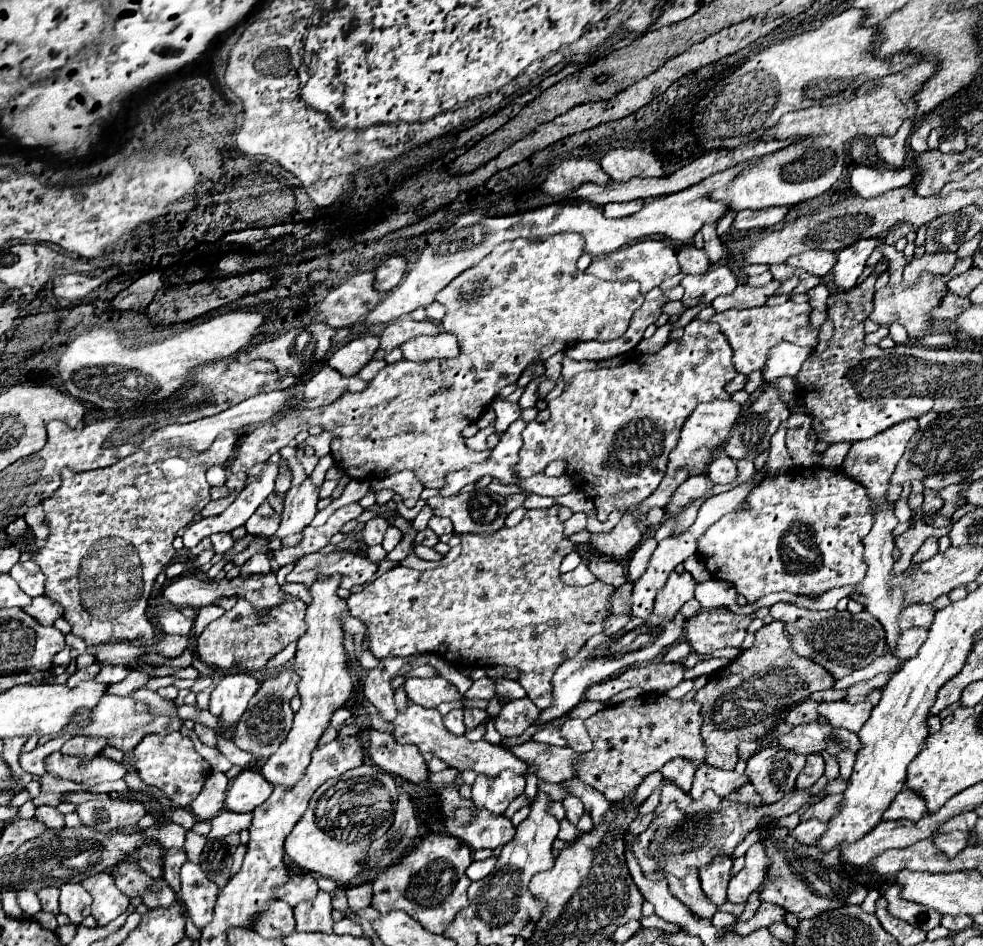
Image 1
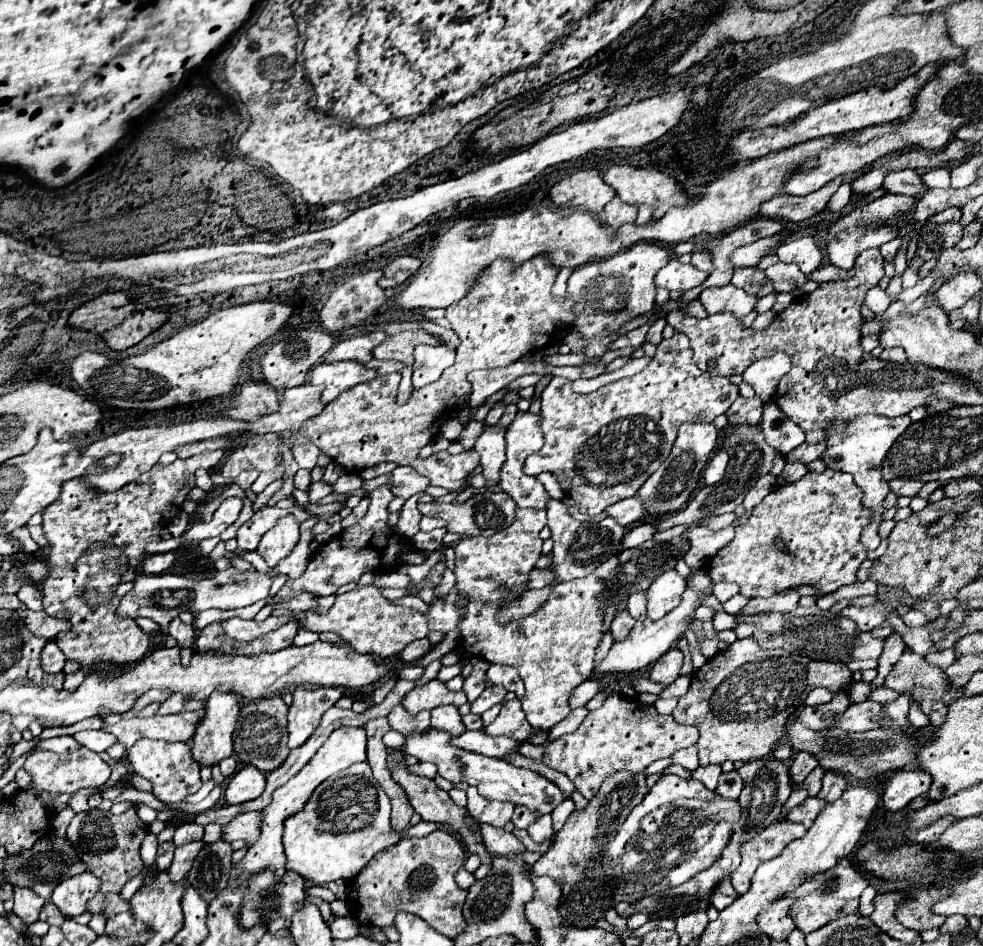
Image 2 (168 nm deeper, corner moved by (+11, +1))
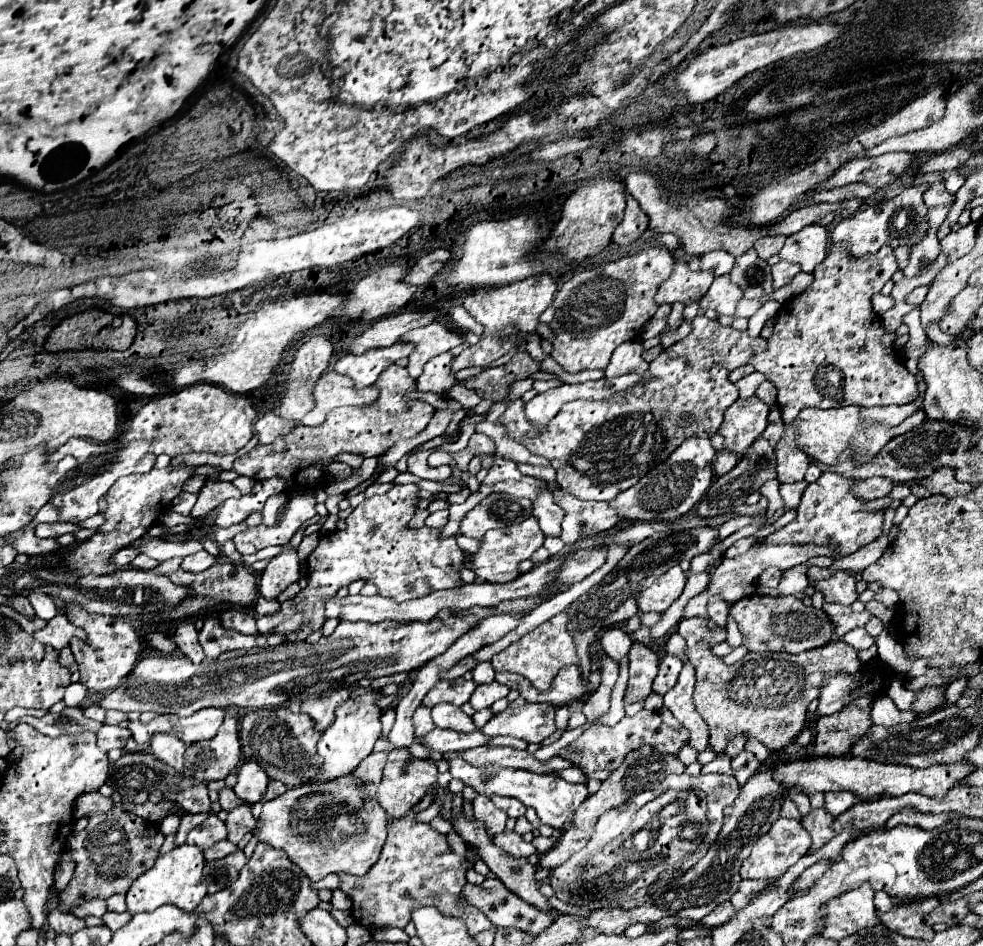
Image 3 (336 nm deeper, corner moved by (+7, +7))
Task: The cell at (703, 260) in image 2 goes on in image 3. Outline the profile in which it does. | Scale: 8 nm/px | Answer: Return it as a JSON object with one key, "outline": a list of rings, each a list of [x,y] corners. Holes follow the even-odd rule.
{"outline":[[[712,251],[702,257],[702,271],[714,271],[714,275],[726,275],[734,267],[734,257],[726,251]]]}

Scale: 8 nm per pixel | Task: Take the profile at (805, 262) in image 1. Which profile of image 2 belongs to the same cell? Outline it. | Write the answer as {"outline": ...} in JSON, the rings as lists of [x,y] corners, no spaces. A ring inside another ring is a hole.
{"outline":[[[802,237],[792,243],[780,245],[776,255],[782,263],[796,263],[804,275],[810,275],[812,271],[816,271],[822,261],[822,253],[816,247],[812,237]]]}

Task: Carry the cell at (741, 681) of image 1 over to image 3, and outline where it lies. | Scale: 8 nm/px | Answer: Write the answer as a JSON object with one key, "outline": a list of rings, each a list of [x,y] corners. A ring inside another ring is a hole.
{"outline":[[[682,619],[678,633],[686,641],[686,655],[696,667],[694,705],[696,711],[710,727],[710,747],[722,753],[726,743],[738,733],[748,733],[762,741],[768,749],[782,749],[798,737],[806,725],[806,707],[820,693],[820,681],[824,675],[836,675],[840,671],[854,673],[860,669],[858,651],[842,639],[798,653],[748,653],[734,665],[724,665],[720,657],[712,655],[710,645],[726,639],[726,629],[712,631],[708,619]],[[704,641],[700,647],[698,643]]]}

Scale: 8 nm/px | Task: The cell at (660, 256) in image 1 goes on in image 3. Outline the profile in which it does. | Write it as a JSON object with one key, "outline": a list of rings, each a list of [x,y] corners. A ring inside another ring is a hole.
{"outline":[[[646,249],[630,257],[622,257],[618,261],[606,263],[596,269],[574,273],[556,293],[552,307],[556,309],[554,319],[550,323],[550,329],[554,331],[554,349],[552,357],[556,363],[560,363],[566,371],[578,373],[584,369],[606,369],[610,363],[610,357],[618,345],[624,341],[636,339],[642,333],[642,327],[646,321],[650,321],[658,309],[658,303],[654,301],[654,295],[662,281],[670,277],[670,271],[674,271],[674,257],[668,249]]]}

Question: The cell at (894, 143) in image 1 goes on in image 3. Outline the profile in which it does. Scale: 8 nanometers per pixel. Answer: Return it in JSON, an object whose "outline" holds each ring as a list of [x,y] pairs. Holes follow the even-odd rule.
{"outline":[[[934,183],[928,187],[928,191],[924,193],[924,203],[928,207],[940,207],[940,205],[946,205],[946,203],[952,203],[954,201],[954,195],[950,195],[944,187],[944,183]]]}

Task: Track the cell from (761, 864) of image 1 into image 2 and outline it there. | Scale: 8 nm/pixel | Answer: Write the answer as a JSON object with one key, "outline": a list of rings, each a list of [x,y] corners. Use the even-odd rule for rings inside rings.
{"outline":[[[788,819],[776,821],[772,825],[768,825],[762,833],[758,833],[754,839],[746,841],[746,845],[742,845],[742,863],[740,867],[730,875],[732,879],[732,887],[738,895],[744,895],[750,889],[750,879],[756,871],[756,867],[772,857],[778,857],[782,853],[782,849],[794,841],[800,839],[806,833],[804,825],[792,823]]]}

